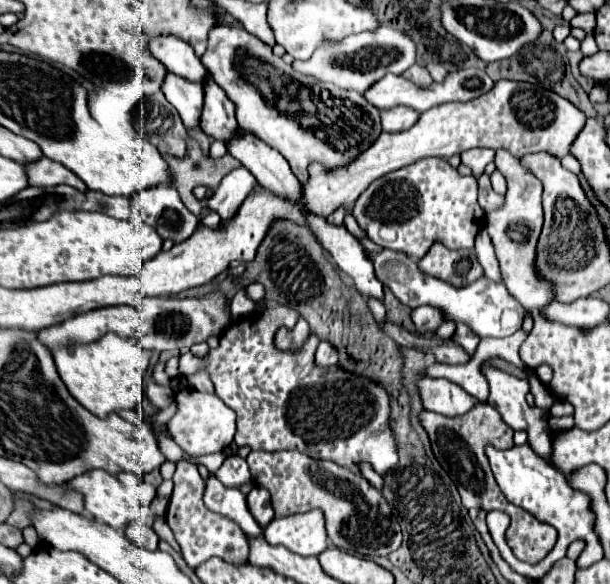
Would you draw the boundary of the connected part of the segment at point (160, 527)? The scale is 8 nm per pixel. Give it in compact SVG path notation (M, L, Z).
M155 517L152 528L161 540L169 543L181 555L180 546L176 542L170 527L167 525L165 517Z

